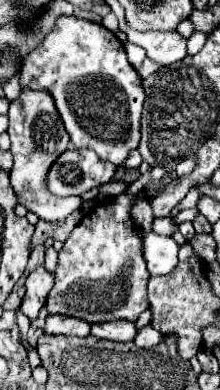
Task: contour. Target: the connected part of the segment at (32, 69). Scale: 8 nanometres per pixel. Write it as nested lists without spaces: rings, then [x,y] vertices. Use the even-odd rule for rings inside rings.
[[[59,16],[43,42],[23,58],[19,84],[21,88],[51,92],[55,108],[75,148],[91,148],[99,154],[101,160],[109,160],[115,166],[121,166],[127,160],[127,154],[139,146],[139,120],[145,100],[143,84],[135,68],[129,64],[123,44],[103,24],[75,16]]]

